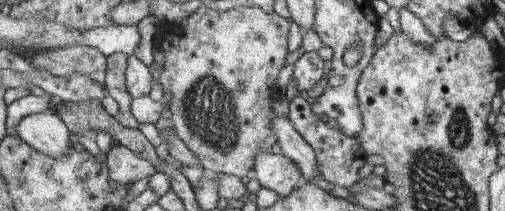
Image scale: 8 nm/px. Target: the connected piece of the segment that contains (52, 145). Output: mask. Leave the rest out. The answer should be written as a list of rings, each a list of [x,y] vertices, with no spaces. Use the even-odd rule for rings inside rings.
[[[39,112],[16,125],[17,136],[27,145],[50,157],[62,157],[73,146],[70,131],[58,114]]]

